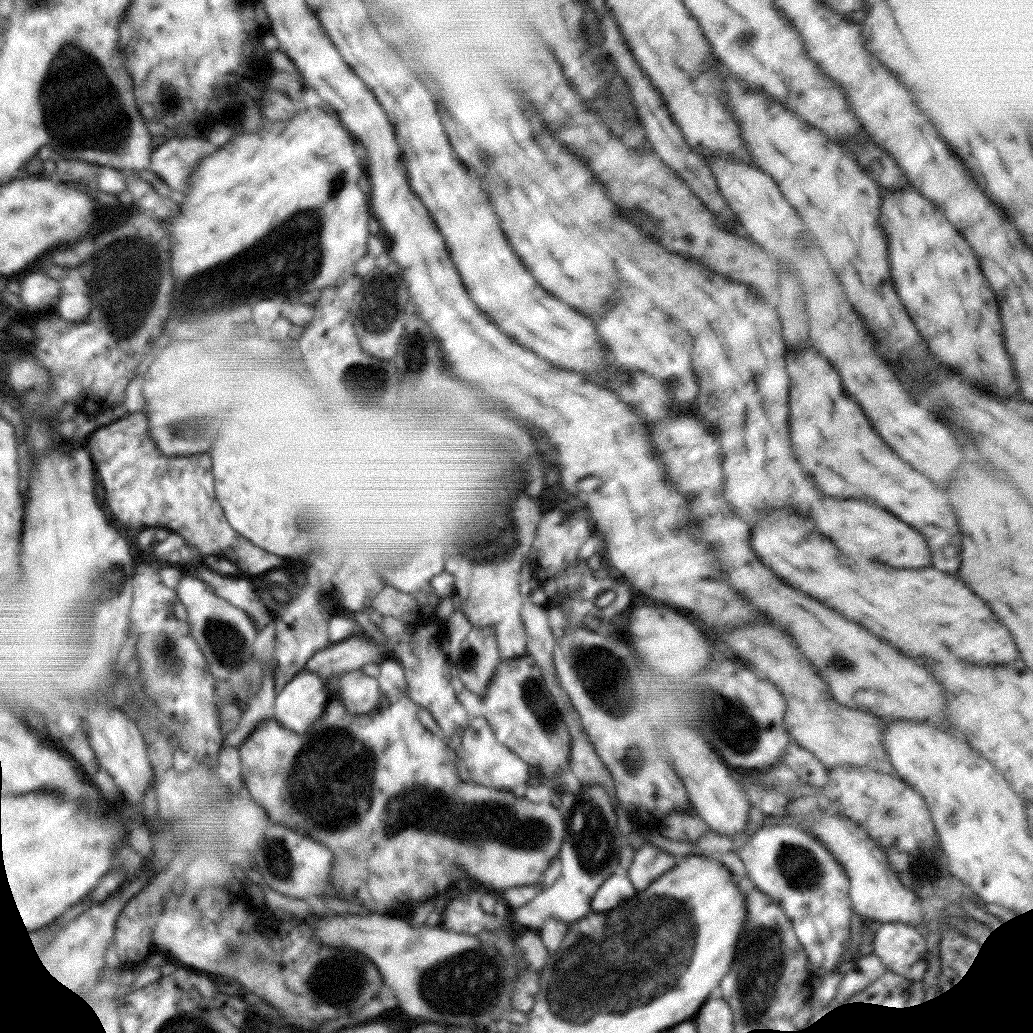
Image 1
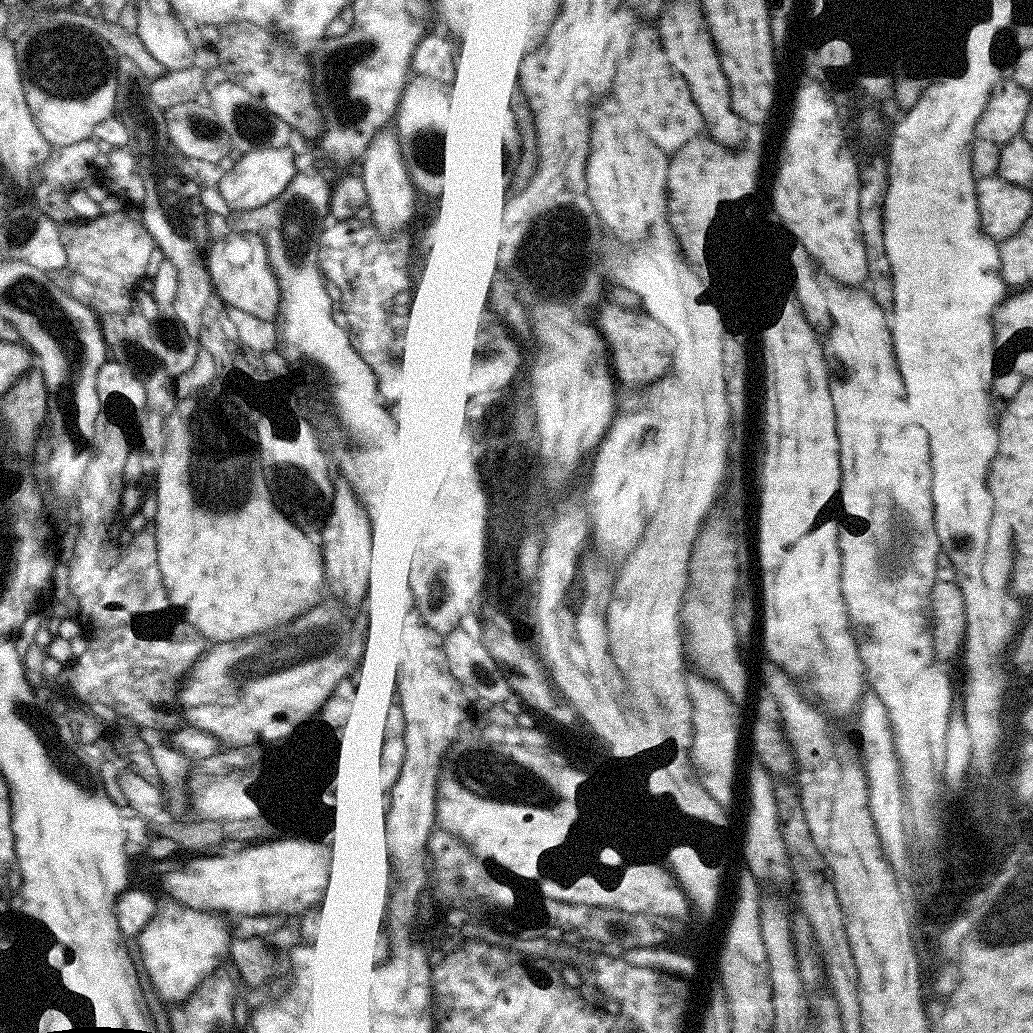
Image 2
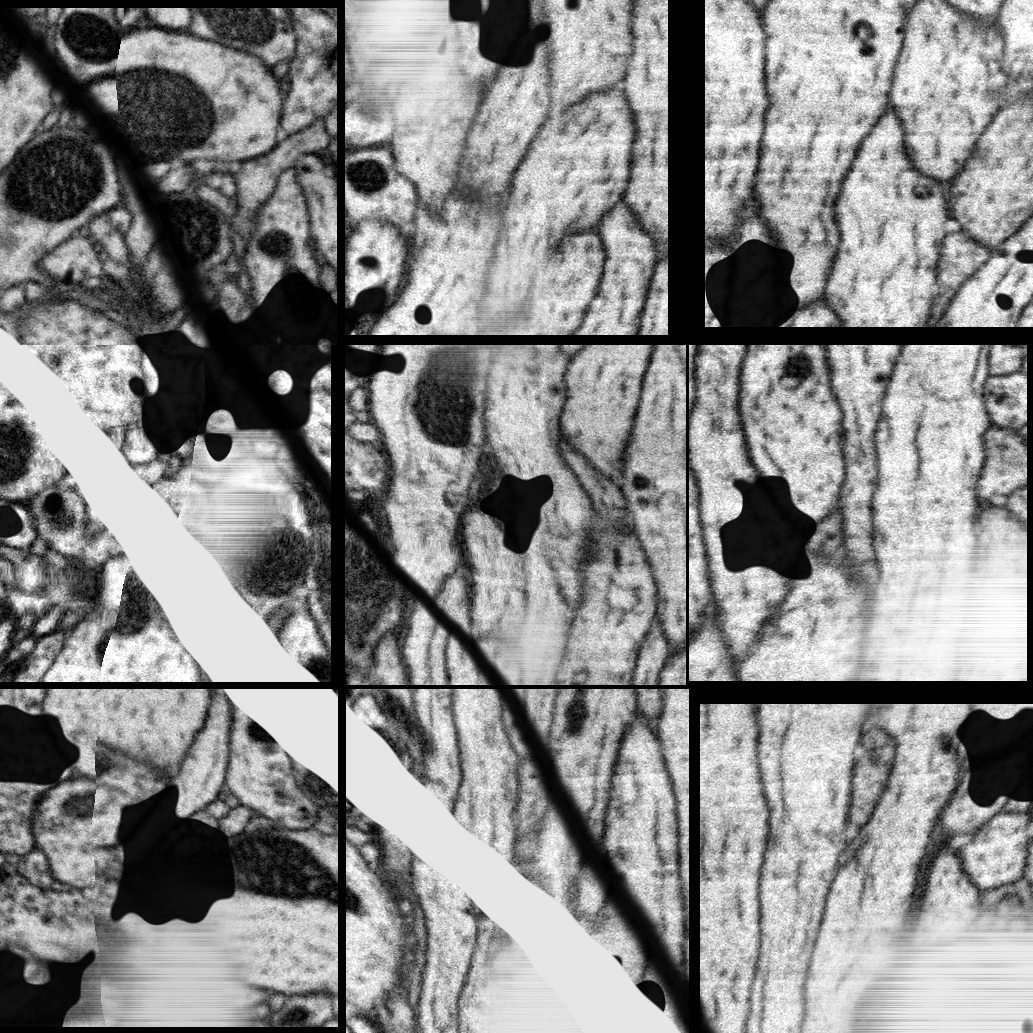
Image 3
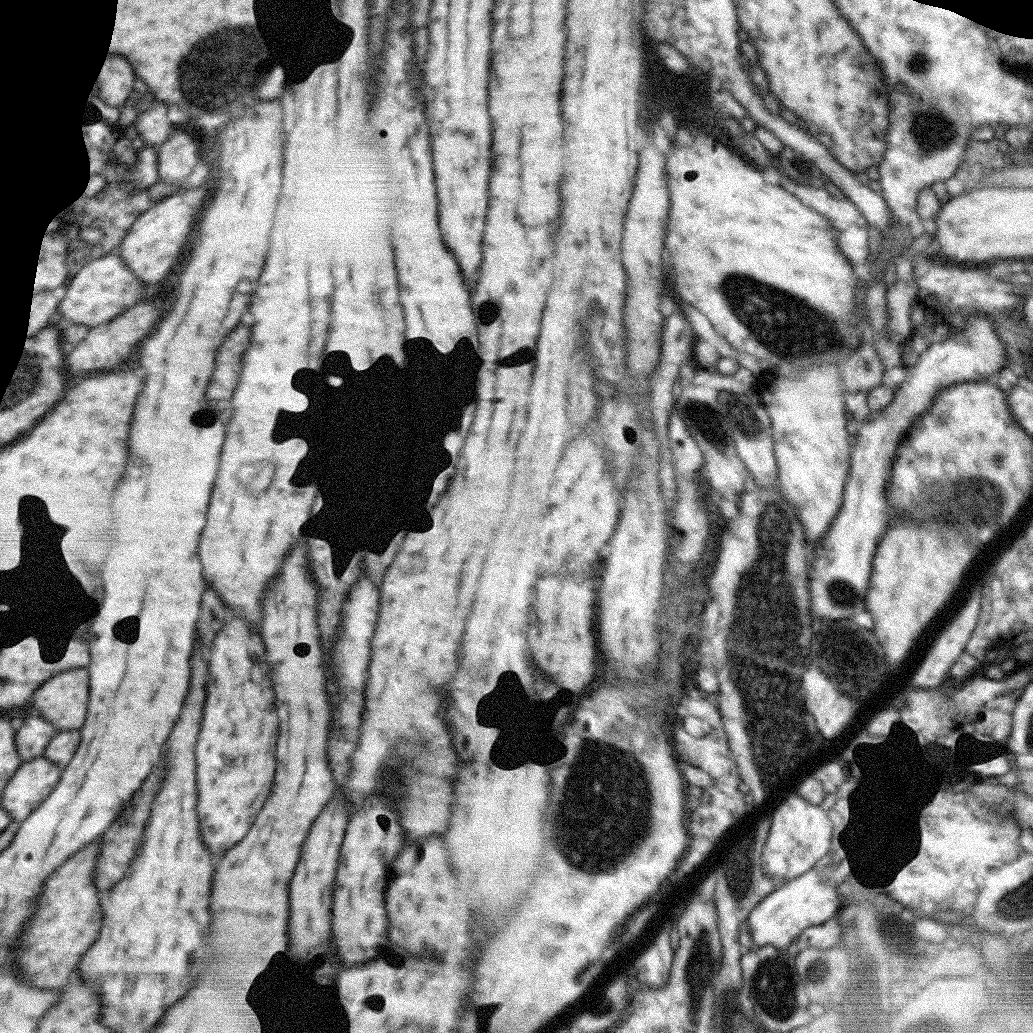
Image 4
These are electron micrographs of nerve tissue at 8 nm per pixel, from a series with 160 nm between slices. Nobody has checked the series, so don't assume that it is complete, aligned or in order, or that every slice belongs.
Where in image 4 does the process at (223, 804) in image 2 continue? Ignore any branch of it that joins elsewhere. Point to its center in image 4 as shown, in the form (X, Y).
(837, 576)

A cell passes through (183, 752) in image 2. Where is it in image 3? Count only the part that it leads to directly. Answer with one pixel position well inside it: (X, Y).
(34, 866)

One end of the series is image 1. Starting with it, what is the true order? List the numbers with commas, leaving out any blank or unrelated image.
1, 3, 4, 2

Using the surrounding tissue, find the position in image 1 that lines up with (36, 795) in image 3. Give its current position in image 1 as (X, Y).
(180, 452)

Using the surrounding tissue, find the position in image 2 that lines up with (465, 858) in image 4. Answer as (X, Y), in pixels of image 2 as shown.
(646, 175)

